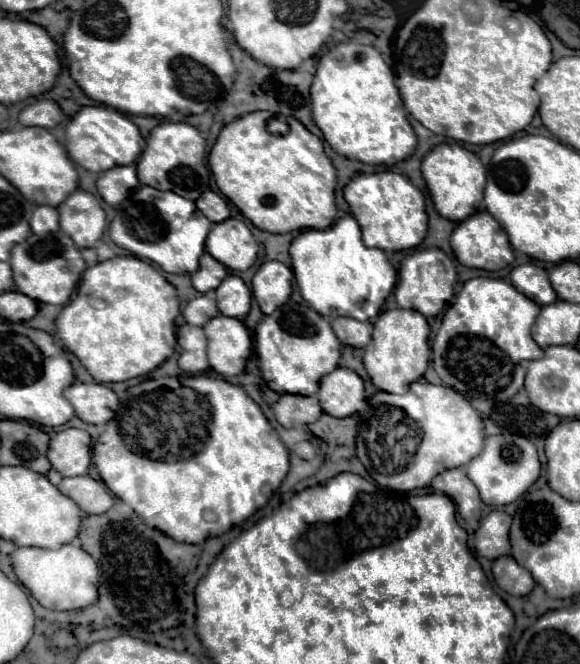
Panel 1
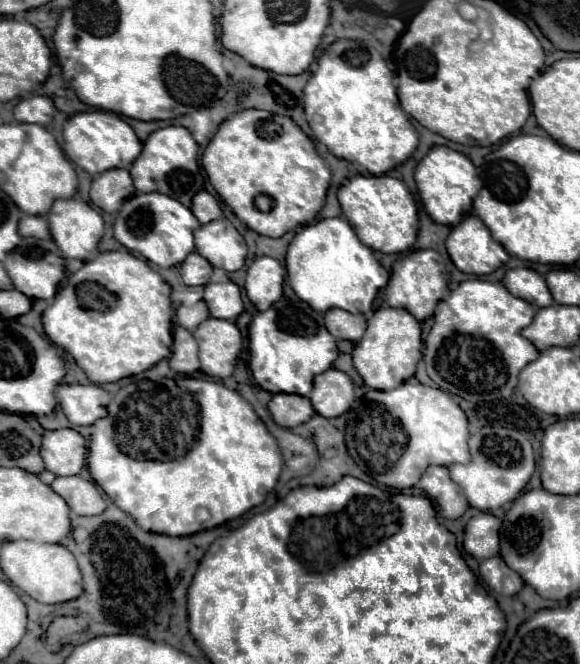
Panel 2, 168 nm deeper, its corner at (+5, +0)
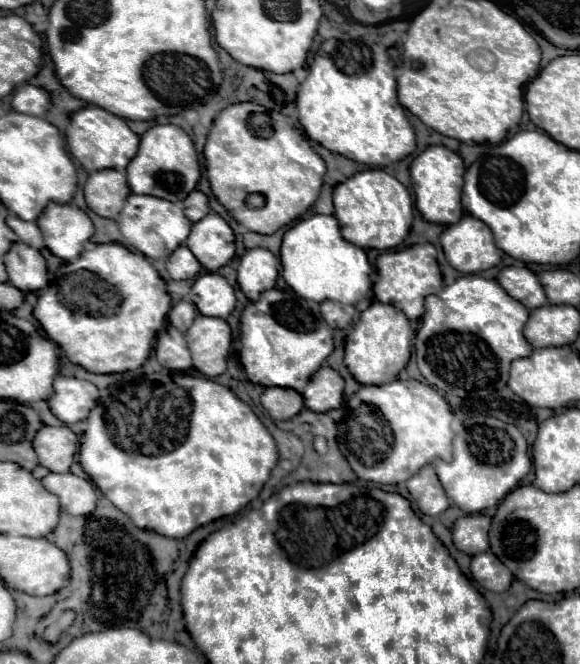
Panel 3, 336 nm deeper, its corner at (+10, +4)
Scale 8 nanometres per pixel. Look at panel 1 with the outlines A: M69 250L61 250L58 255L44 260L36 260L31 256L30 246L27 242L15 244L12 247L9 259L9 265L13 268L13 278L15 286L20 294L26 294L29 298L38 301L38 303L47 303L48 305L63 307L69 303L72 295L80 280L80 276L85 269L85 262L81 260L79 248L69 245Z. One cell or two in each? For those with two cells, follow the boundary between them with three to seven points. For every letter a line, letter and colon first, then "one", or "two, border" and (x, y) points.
A: one

